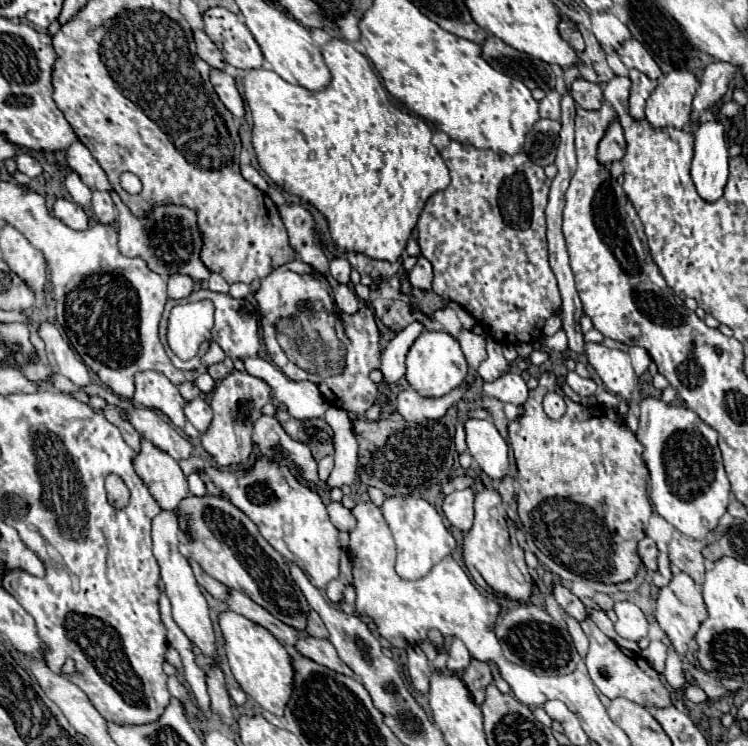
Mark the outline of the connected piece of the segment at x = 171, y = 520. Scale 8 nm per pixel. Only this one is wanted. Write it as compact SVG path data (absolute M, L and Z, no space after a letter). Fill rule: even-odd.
M160 510L160 514L156 514L152 518L152 542L154 542L154 558L158 562L162 582L164 582L166 594L168 594L170 604L172 604L172 618L182 628L182 632L202 650L202 654L214 656L216 646L214 646L212 622L210 622L210 616L208 616L208 604L206 604L206 598L200 592L200 586L198 586L198 582L192 574L192 566L178 552L178 536L180 536L180 528L178 528L176 512Z

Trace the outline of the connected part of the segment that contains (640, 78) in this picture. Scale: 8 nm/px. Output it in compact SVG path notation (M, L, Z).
M630 70L630 80L632 80L632 90L630 90L630 116L634 116L636 120L644 118L644 108L646 108L646 100L652 94L652 90L656 88L656 80L644 76L638 70Z

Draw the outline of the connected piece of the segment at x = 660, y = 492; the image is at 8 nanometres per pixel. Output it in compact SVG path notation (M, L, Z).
M658 398L642 400L638 418L636 438L644 446L642 458L650 470L650 500L656 512L680 534L694 540L708 538L730 502L730 480L722 466L716 432L686 406L664 404Z

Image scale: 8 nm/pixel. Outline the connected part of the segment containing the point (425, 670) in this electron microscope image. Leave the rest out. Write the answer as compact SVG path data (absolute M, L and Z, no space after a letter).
M408 646L408 674L412 680L412 686L426 696L428 694L428 678L432 674L432 668L428 666L428 660L420 646Z

